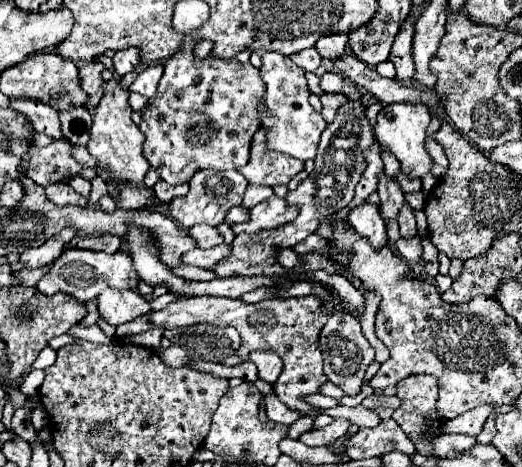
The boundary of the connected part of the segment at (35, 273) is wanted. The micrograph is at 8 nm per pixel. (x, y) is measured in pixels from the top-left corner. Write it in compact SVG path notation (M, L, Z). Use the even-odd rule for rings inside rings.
M47 266L47 268L38 268L33 270L22 269L17 273L17 276L22 279L22 282L30 283L31 286L27 287L32 287L37 285L37 282L43 278L43 274L47 273L47 270L49 270L49 266Z

